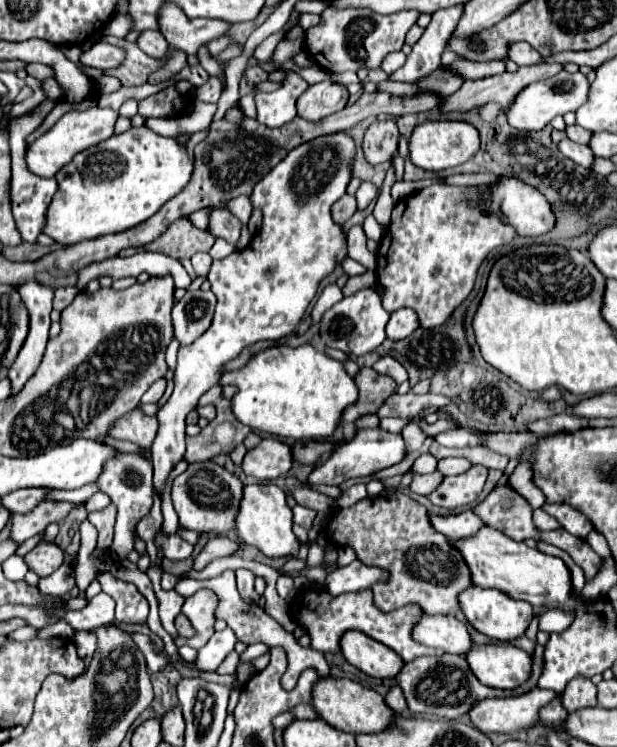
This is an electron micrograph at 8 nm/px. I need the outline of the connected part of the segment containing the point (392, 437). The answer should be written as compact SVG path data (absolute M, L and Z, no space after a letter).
M359 429L355 439L341 445L325 463L317 465L311 475L307 477L307 481L311 485L339 485L341 481L347 479L355 479L355 477L367 477L375 471L387 469L399 461L403 461L405 457L405 445L403 445L403 437L397 433L387 433L383 429Z

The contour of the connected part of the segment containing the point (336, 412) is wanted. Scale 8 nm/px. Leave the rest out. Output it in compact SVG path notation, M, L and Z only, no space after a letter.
M301 345L297 349L293 347L265 349L257 353L253 361L249 361L241 371L225 373L221 377L221 385L239 387L239 393L233 397L233 413L243 425L249 425L253 431L259 431L259 433L269 433L275 437L297 439L297 441L329 439L333 431L339 427L345 407L353 405L359 399L359 389L355 385L355 379L347 375L343 363L317 351L313 345Z

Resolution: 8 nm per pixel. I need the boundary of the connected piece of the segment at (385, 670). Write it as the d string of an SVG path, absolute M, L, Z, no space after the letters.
M345 631L339 647L353 667L371 677L395 677L399 673L399 667L403 665L403 659L399 659L399 655L395 655L387 645L377 643L361 631Z

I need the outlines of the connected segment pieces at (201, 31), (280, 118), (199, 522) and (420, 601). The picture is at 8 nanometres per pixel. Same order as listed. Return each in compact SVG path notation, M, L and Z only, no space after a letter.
M165 1L163 7L159 9L159 13L157 13L157 23L159 23L159 31L161 31L161 35L167 39L167 43L169 43L171 47L175 47L175 49L181 49L181 51L189 53L189 55L195 55L197 49L199 49L203 43L221 37L221 35L229 29L227 23L219 23L217 19L187 19L185 13L183 13L183 9L179 9L179 7L177 7L175 3L171 3L171 1Z
M289 71L281 89L263 93L263 95L255 95L257 121L267 127L283 127L283 125L291 123L291 119L297 117L295 103L307 87L309 85L305 79L301 79L297 73Z
M213 461L191 463L179 477L175 477L171 491L173 507L179 515L181 527L195 529L199 533L211 531L217 535L223 535L235 527L235 515L239 511L241 495L243 495L241 481Z
M397 489L389 491L387 497L367 497L351 507L335 509L327 519L325 537L335 547L351 547L363 565L389 573L385 583L379 581L369 587L381 611L415 603L429 615L457 613L457 595L471 585L463 557L427 523L427 509Z

